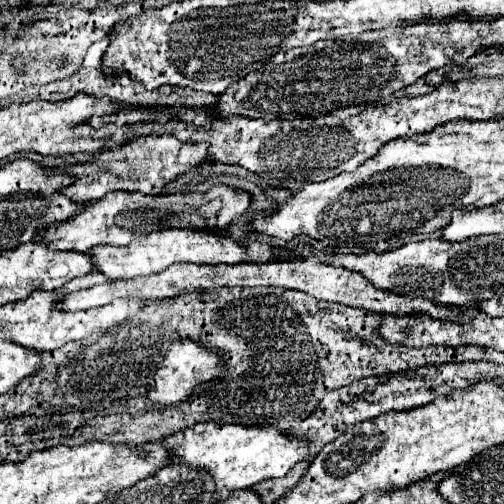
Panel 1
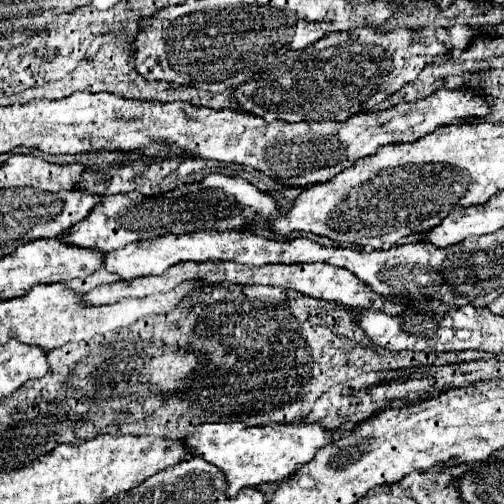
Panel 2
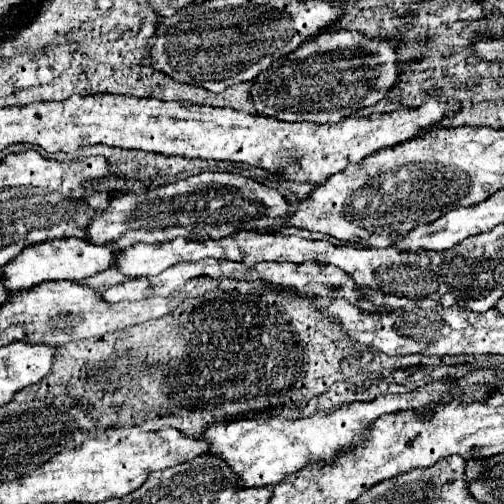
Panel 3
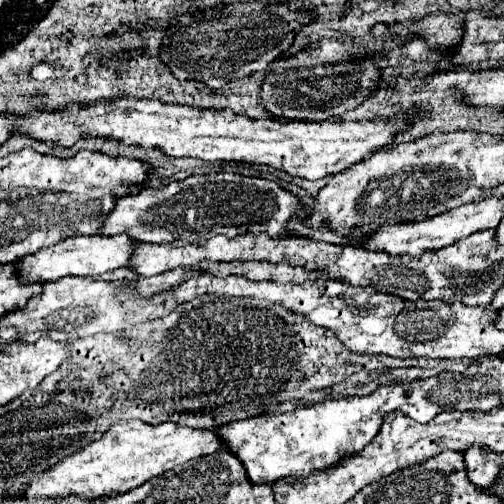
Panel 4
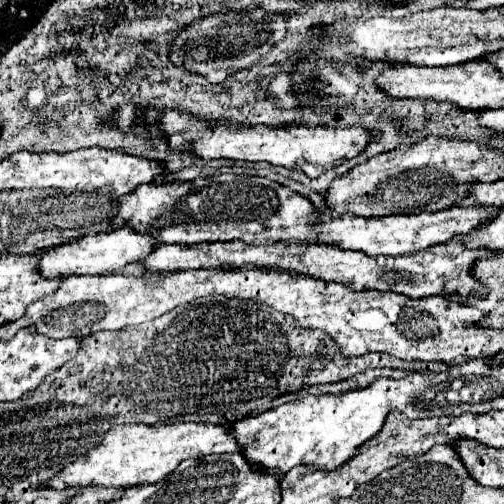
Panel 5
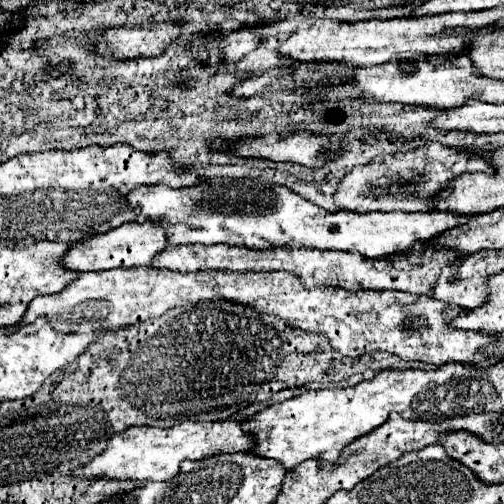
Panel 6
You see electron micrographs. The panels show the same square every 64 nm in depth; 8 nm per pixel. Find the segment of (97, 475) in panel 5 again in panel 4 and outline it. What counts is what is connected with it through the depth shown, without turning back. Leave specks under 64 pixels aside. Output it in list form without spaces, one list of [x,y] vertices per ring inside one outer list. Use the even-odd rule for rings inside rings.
[[[126,420],[110,426],[110,430],[100,438],[88,444],[84,450],[64,458],[48,472],[36,474],[28,482],[26,498],[66,498],[68,494],[78,494],[84,498],[98,498],[108,494],[128,492],[146,480],[160,476],[186,460],[206,456],[224,448],[224,440],[216,430],[196,430],[190,426],[180,426],[164,422],[158,426],[146,424],[142,420]]]

